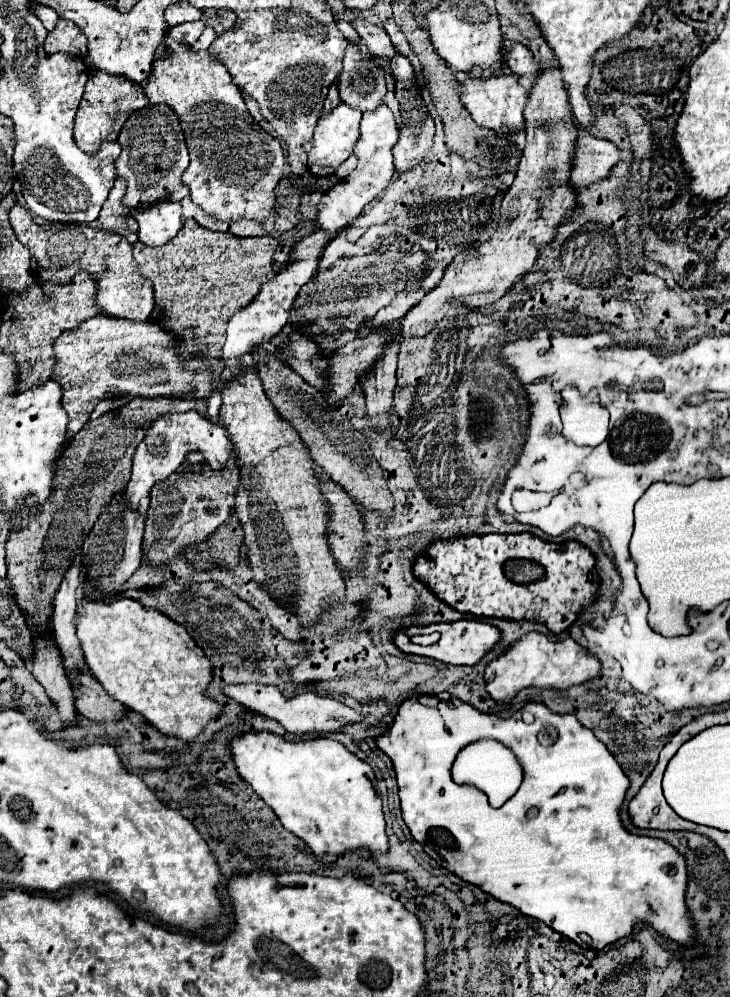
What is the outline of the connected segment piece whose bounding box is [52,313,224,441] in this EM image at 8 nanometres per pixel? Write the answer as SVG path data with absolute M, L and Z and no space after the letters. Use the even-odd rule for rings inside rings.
M96 315L84 321L76 331L66 331L54 341L54 371L52 379L62 387L62 405L68 413L68 435L70 441L82 425L90 419L96 403L116 397L170 397L180 395L198 385L210 385L224 371L220 359L208 359L210 369L200 375L184 371L184 363L176 355L176 347L166 343L166 333L152 321L130 321L108 315Z

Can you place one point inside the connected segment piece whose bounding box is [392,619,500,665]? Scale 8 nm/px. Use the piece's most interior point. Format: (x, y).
(464, 642)

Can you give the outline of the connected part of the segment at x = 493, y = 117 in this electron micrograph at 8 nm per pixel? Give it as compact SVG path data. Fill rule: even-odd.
M474 67L472 71L468 71L464 75L464 79L458 87L458 95L460 95L464 109L472 115L472 119L478 125L490 127L496 133L500 133L502 129L516 129L516 131L524 129L524 105L526 105L528 93L524 87L518 85L518 81L512 73L500 71L500 73L494 73L488 79L484 79L482 67Z

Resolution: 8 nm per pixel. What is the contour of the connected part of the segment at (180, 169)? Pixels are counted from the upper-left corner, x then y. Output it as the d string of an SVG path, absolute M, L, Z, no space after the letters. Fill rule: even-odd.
M150 103L132 113L118 135L118 143L122 145L122 155L116 159L116 171L128 183L124 197L126 207L152 205L170 197L170 193L182 185L180 177L188 167L188 147L180 119L166 103Z

